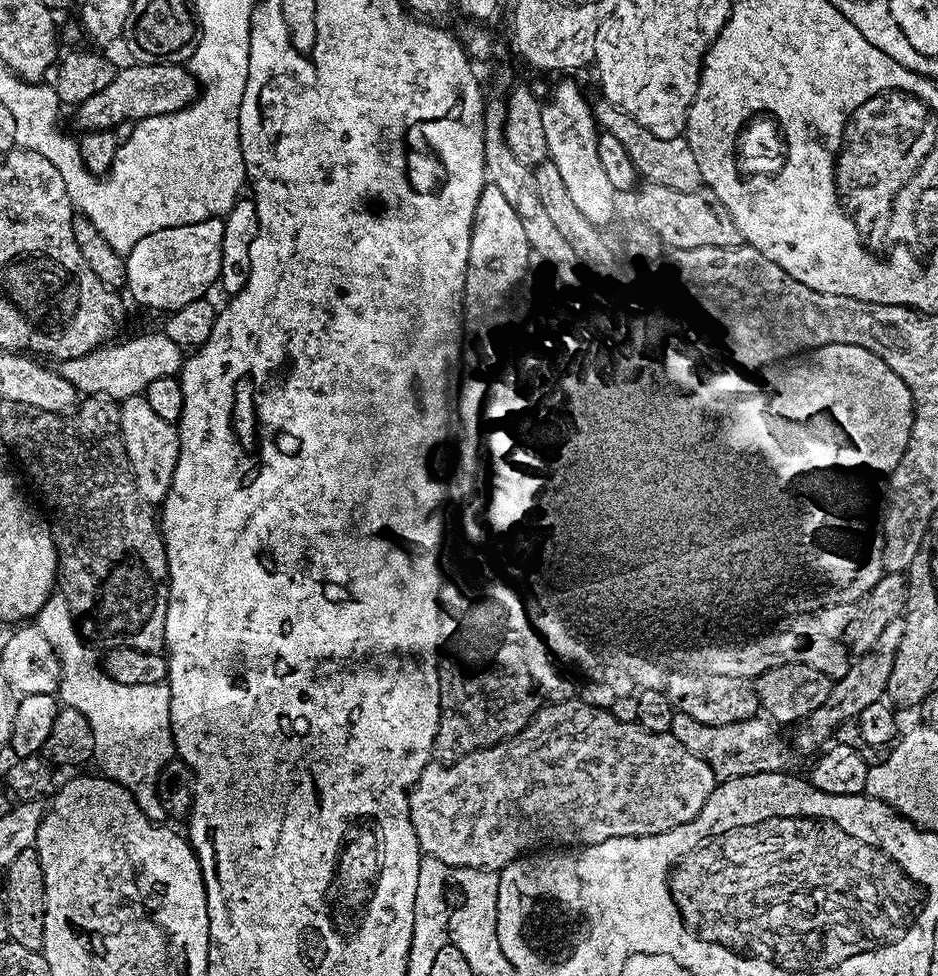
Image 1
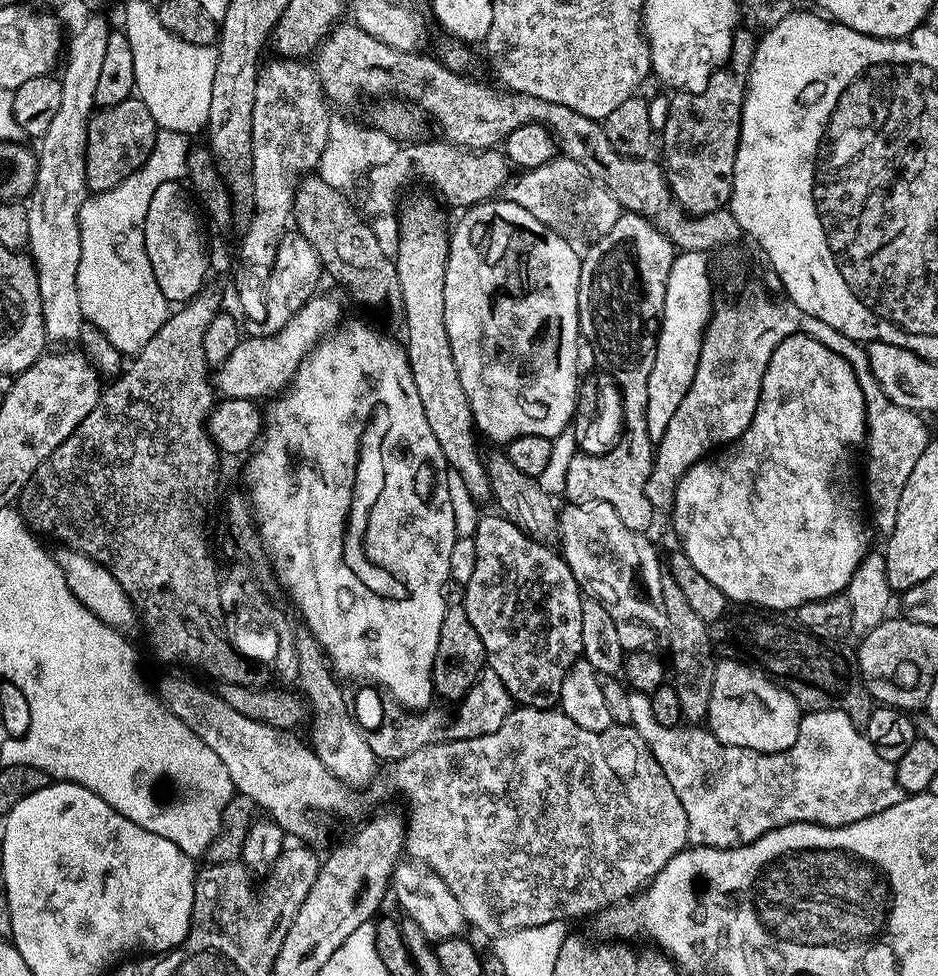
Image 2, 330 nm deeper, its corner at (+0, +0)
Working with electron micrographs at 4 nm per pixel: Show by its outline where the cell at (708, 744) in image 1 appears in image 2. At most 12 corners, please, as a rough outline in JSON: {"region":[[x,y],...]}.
{"region":[[838,710],[785,752],[704,726],[635,730],[688,844],[846,826],[902,802],[895,763]]}

